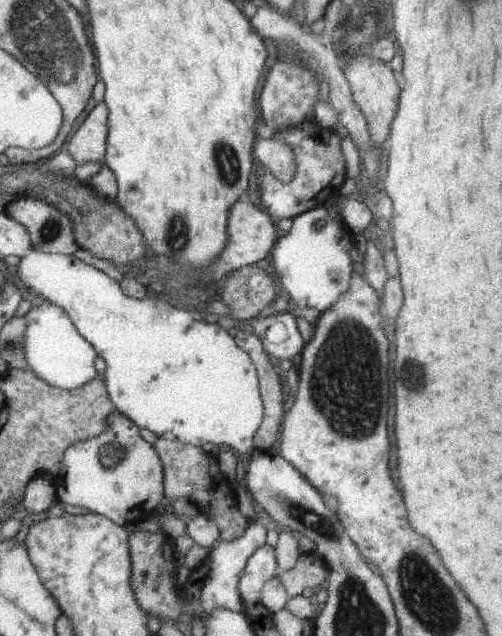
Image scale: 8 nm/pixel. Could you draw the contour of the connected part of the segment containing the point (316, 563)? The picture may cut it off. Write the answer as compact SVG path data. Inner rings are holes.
M316 551L301 554L299 561L289 571L276 570L279 583L285 587L285 591L293 598L302 596L307 588L314 591L327 579L328 568L325 560Z

